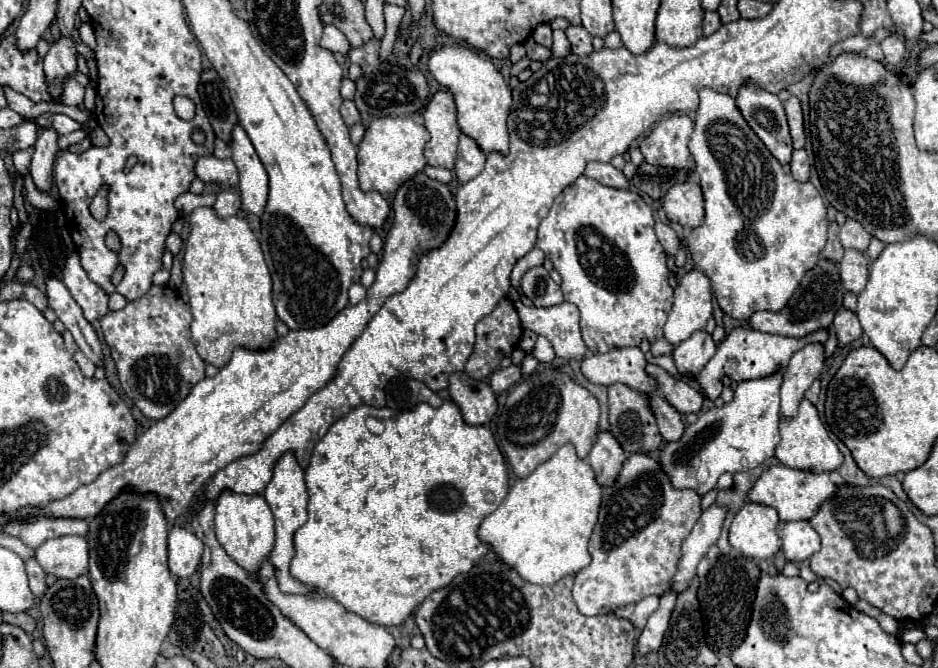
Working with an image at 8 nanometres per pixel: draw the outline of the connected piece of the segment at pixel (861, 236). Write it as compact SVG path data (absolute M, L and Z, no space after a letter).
M846 220L844 226L840 226L840 242L844 248L854 248L854 250L860 250L864 252L870 244L870 234L862 228L860 222L856 220Z

